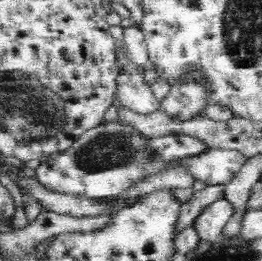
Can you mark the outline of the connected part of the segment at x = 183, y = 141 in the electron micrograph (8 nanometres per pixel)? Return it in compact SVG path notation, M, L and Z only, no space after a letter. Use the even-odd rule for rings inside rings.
M185 133L150 138L150 145L153 146L154 152L158 152L162 156L162 160L195 156L208 149L205 141Z

